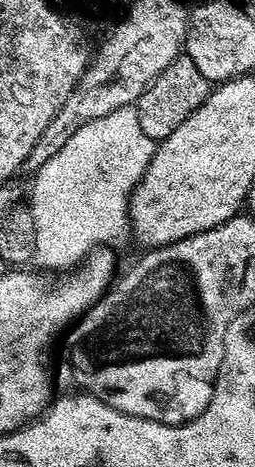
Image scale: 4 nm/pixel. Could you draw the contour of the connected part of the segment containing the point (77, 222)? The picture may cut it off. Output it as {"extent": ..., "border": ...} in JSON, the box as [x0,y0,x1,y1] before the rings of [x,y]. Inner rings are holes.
{"extent":[31,106,155,268],"border":[[[124,106],[115,112],[111,112],[107,116],[103,116],[99,120],[90,120],[87,124],[83,124],[83,128],[79,128],[79,132],[75,132],[75,136],[71,136],[71,140],[67,140],[67,144],[63,144],[63,148],[59,148],[59,152],[47,164],[43,164],[41,169],[36,171],[33,182],[33,202],[31,209],[34,216],[35,224],[35,250],[34,259],[36,264],[41,266],[65,266],[61,268],[73,268],[84,259],[90,250],[104,247],[106,244],[113,244],[116,238],[121,238],[127,234],[129,224],[129,195],[137,186],[137,181],[143,176],[143,172],[147,168],[147,164],[151,160],[155,143],[151,140],[151,136],[143,133],[143,128],[139,128],[139,120],[137,119],[136,109]]]}

